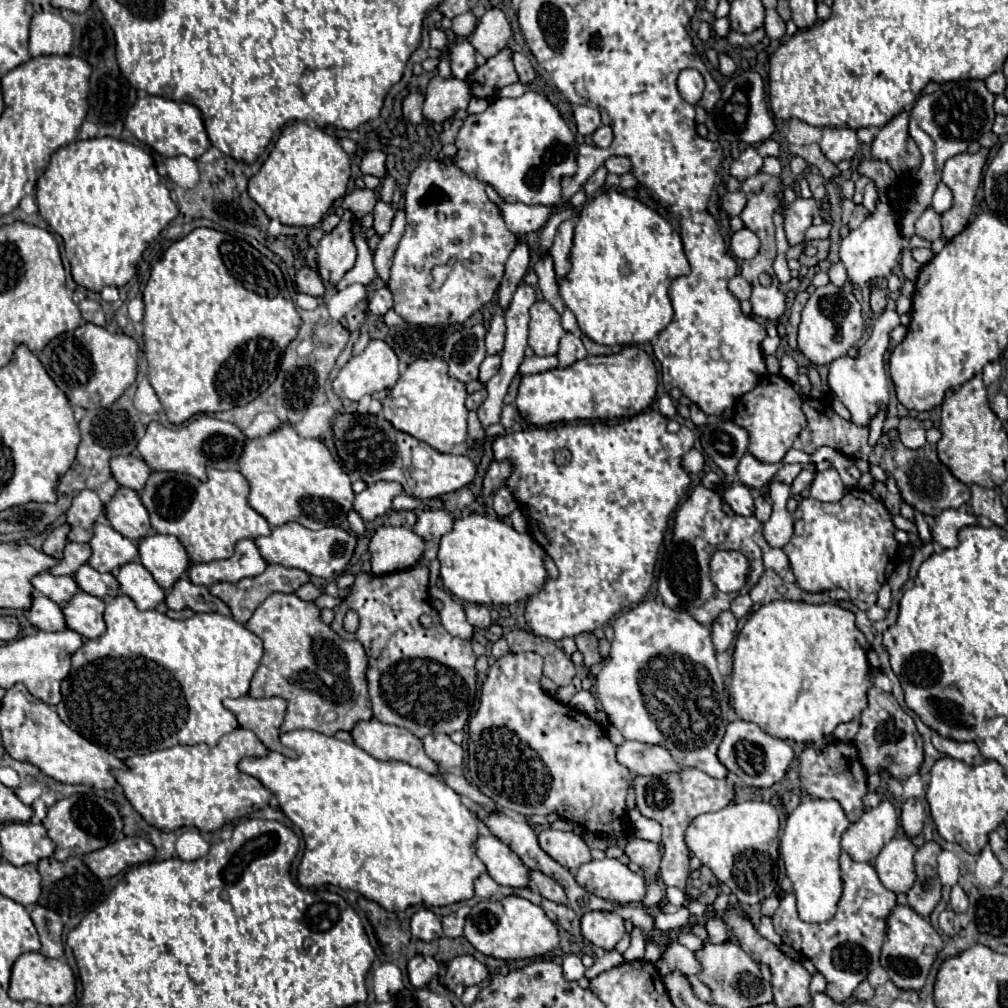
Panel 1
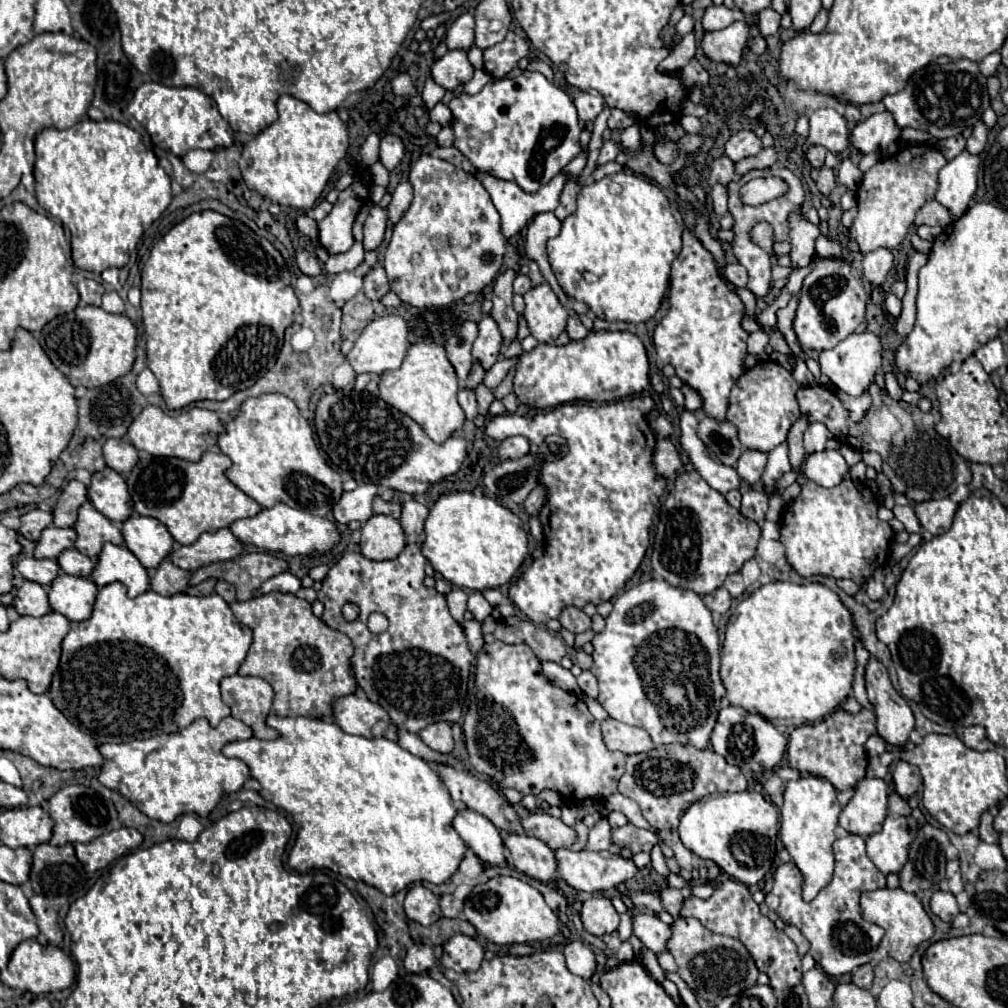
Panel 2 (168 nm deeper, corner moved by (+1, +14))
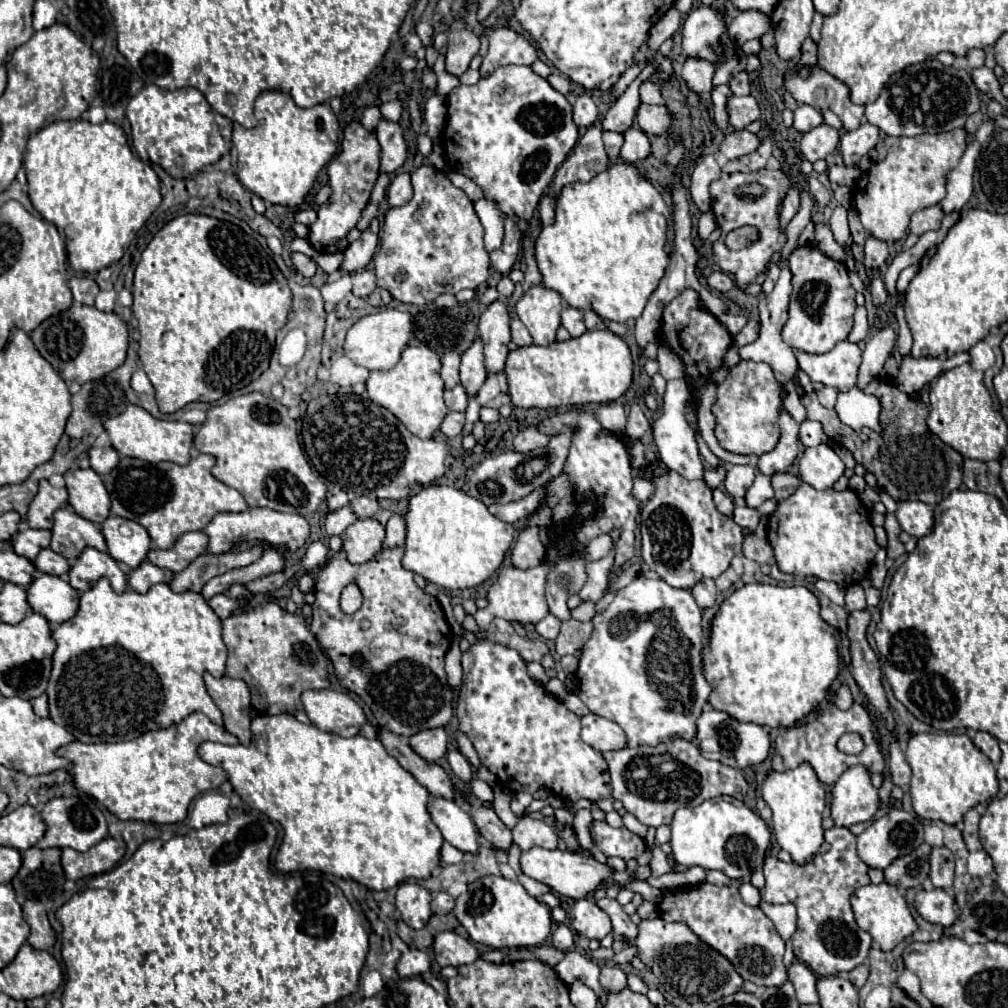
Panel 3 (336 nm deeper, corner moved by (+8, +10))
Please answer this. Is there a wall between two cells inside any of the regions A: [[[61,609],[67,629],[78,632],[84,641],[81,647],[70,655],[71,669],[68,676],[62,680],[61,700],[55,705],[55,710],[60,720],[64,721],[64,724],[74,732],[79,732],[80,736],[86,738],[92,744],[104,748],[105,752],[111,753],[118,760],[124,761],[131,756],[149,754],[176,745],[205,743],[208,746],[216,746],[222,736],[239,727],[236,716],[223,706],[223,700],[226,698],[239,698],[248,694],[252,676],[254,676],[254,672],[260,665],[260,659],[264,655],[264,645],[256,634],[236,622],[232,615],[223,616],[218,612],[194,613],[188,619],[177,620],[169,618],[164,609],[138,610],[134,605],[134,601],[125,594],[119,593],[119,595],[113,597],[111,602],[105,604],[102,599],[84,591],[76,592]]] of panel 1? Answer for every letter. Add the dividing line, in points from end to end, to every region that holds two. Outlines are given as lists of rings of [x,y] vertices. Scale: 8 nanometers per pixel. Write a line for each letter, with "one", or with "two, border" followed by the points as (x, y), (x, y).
A: two, border (106, 604), (103, 610), (103, 632), (93, 638), (86, 638), (84, 640)

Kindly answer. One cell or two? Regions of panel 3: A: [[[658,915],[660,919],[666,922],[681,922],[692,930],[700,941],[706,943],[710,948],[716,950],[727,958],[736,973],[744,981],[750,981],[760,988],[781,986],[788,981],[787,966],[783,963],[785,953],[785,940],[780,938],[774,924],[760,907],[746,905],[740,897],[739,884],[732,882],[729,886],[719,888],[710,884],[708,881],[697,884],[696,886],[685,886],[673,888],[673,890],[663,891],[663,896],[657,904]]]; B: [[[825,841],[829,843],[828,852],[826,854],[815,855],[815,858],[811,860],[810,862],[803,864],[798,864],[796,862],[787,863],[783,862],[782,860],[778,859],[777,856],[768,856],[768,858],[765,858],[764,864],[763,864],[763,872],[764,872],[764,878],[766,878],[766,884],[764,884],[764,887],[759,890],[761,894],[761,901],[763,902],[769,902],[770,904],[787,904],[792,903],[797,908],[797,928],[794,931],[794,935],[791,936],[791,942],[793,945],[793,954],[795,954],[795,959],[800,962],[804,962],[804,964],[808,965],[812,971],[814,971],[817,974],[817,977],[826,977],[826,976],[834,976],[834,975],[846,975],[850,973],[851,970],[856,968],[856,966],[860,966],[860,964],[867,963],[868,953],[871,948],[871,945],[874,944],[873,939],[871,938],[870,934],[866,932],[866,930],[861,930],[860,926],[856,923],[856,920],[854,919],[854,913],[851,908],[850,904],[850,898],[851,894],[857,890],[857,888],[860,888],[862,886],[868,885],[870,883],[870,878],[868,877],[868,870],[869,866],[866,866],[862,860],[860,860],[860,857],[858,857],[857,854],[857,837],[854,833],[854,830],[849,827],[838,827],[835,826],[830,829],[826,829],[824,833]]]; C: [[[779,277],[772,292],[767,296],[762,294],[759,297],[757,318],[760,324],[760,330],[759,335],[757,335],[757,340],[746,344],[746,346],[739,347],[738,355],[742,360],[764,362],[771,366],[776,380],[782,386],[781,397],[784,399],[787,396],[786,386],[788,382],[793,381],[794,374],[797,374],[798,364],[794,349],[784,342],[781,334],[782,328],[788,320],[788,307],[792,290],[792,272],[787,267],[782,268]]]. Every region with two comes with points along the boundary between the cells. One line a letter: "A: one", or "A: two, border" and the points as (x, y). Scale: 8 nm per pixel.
A: one
B: one
C: one

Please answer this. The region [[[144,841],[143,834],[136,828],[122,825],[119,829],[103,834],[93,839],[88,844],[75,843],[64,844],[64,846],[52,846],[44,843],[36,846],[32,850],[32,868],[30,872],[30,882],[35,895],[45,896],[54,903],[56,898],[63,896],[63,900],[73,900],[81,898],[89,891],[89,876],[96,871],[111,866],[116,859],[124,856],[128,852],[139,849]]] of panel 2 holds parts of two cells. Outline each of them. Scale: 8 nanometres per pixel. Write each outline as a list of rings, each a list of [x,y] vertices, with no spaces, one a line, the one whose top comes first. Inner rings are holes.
[[[122,825],[119,829],[103,834],[88,844],[75,843],[75,852],[83,869],[88,874],[111,866],[116,859],[139,849],[144,841],[143,834],[136,828]]]
[[[44,843],[36,846],[32,850],[32,868],[30,872],[30,882],[35,895],[45,896],[54,903],[56,898],[63,896],[63,900],[73,900],[73,898],[81,898],[89,891],[90,874],[86,873],[78,860],[73,844],[64,844],[64,846],[52,846],[52,844]]]

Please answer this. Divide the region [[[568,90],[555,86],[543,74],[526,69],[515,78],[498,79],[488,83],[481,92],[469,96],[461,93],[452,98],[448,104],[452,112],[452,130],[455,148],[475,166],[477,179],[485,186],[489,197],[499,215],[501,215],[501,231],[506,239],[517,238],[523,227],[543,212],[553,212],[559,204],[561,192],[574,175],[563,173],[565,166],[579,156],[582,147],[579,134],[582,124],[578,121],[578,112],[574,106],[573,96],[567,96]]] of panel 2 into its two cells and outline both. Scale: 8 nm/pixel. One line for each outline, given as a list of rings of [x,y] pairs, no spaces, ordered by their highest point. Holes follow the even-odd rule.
[[[526,69],[515,78],[498,79],[488,83],[481,92],[469,96],[461,93],[448,104],[452,112],[452,130],[455,148],[475,166],[477,171],[486,172],[501,180],[517,183],[525,192],[537,192],[541,186],[549,183],[565,166],[579,156],[582,147],[579,134],[582,124],[578,121],[578,112],[573,96],[567,96],[568,90],[555,86],[543,74]]]
[[[478,171],[474,175],[482,182],[485,190],[489,193],[493,205],[495,205],[497,212],[501,215],[501,231],[503,232],[503,236],[510,241],[512,240],[511,236],[517,238],[522,231],[521,229],[527,227],[537,214],[553,212],[559,204],[561,192],[565,184],[567,184],[570,178],[575,177],[574,175],[570,175],[570,173],[560,172],[549,183],[541,186],[537,192],[529,193],[522,190],[515,182],[495,178],[495,176],[491,176],[491,174],[487,174],[486,172]]]

